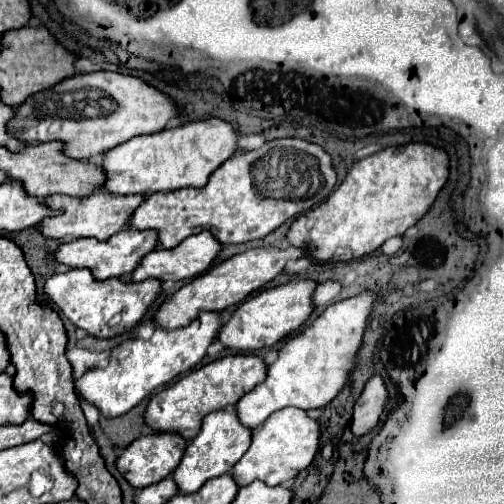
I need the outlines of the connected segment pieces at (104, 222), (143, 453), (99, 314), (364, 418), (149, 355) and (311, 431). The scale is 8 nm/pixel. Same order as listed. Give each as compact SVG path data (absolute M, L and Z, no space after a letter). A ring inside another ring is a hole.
M98 191L94 195L88 197L70 197L70 195L50 195L46 199L46 205L50 209L58 209L62 211L56 217L48 217L40 223L42 233L46 237L58 239L58 241L68 241L68 239L78 239L78 237L94 237L100 241L110 239L114 233L122 231L130 219L132 213L136 211L136 207L144 201L144 195L114 195L108 191Z
M180 433L144 435L144 437L136 439L130 447L126 447L126 451L116 461L116 467L132 487L144 489L144 487L154 485L154 483L162 481L164 477L172 475L174 469L180 465L180 459L184 457L184 449L186 449L186 441Z
M70 269L66 273L52 275L46 281L44 291L76 327L86 329L94 337L110 339L132 331L140 323L140 319L160 295L160 281L148 279L142 283L134 283L120 277L96 281L90 269Z
M380 375L370 377L370 381L366 383L362 395L358 397L356 405L354 405L354 415L352 415L352 423L350 429L356 437L366 435L368 431L372 431L382 413L386 411L390 399L388 399L388 387L384 383L384 379Z
M200 313L190 325L180 329L156 329L150 339L128 339L116 349L112 349L108 365L90 369L76 381L78 393L94 403L102 415L118 417L136 407L142 399L150 397L158 387L164 387L178 375L196 367L208 347L218 339L218 331L222 327L222 319L218 313Z
M284 407L276 411L268 421L252 431L252 445L244 457L234 465L232 475L240 487L260 479L268 485L280 485L300 471L304 471L320 451L320 425L316 419L310 419L306 411L298 407Z

